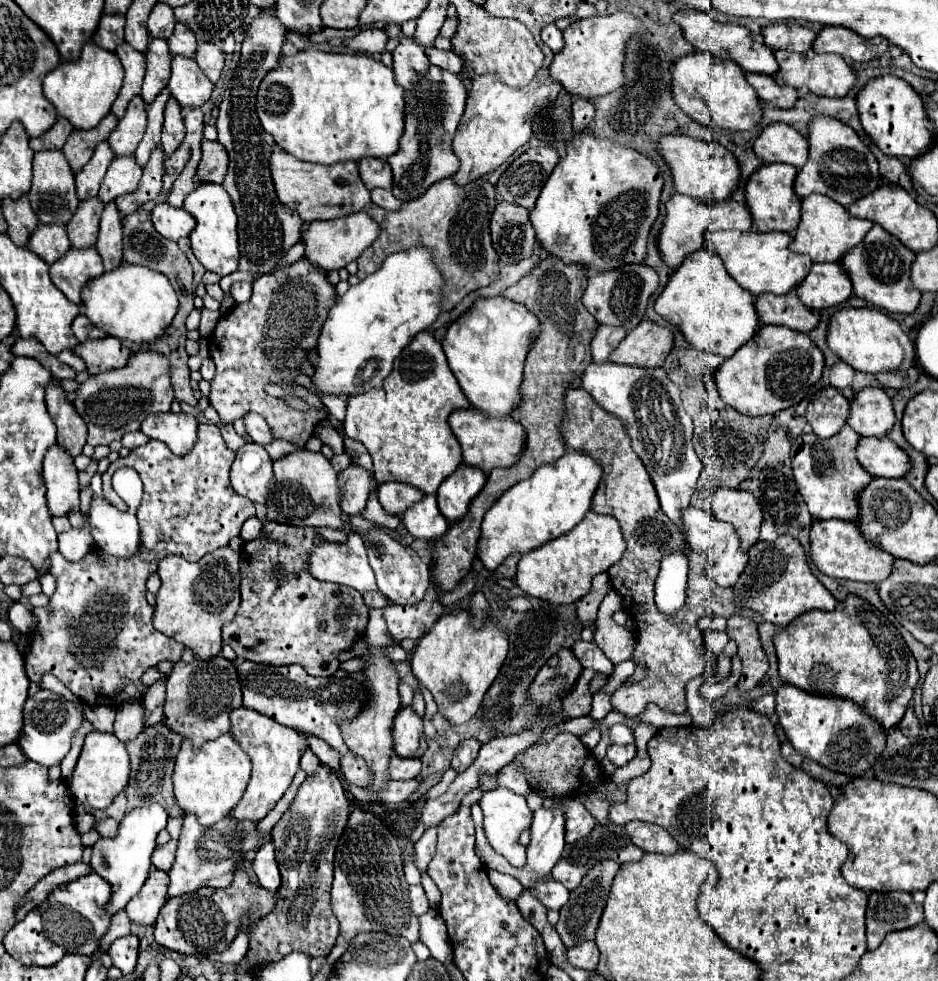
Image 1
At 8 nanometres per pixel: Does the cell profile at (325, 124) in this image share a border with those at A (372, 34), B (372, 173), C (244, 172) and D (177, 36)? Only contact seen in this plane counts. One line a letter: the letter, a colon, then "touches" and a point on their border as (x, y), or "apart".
A: touches (369, 54)
B: touches (373, 157)
C: touches (255, 104)
D: apart

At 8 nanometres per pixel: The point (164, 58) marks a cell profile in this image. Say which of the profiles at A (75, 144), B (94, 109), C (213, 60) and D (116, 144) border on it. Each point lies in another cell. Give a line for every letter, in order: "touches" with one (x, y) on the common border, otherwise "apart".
A: apart
B: apart
C: apart
D: touches (142, 99)

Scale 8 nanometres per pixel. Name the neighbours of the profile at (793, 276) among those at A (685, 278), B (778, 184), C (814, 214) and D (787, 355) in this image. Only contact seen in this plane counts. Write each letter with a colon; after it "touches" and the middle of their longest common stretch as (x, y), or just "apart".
A: touches (730, 275)
B: touches (772, 231)
C: touches (798, 253)
D: apart

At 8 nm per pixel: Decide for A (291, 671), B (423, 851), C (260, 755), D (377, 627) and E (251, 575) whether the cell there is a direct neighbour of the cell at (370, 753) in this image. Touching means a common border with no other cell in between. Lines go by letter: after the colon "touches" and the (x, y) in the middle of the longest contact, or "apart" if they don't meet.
A: touches (350, 722)
B: apart
C: apart
D: touches (369, 644)
E: touches (356, 642)

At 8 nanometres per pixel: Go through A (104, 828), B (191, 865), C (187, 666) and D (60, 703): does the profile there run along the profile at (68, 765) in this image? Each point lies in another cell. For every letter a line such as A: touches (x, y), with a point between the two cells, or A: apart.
A: apart
B: apart
C: apart
D: touches (72, 742)

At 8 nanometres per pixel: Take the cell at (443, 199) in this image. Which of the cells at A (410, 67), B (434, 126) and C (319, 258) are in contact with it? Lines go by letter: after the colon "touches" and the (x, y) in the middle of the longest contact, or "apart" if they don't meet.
A: apart
B: touches (427, 188)
C: touches (376, 222)

